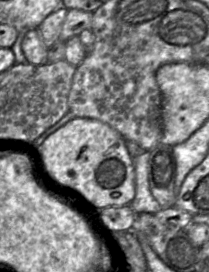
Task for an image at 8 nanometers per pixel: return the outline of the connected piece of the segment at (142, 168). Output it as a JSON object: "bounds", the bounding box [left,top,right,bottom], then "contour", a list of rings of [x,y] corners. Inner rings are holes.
{"bounds":[130,151,162,214],"contour":[[[144,151],[133,158],[135,169],[136,195],[130,203],[130,207],[136,214],[151,213],[155,214],[162,207],[154,198],[150,190],[148,178],[148,161],[150,151]]]}

